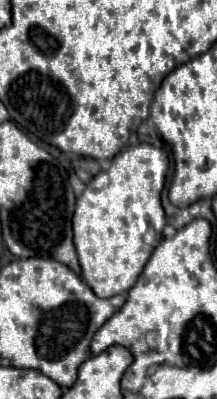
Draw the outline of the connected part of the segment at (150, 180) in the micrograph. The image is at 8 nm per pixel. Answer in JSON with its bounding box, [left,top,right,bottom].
[72,144,168,298]

